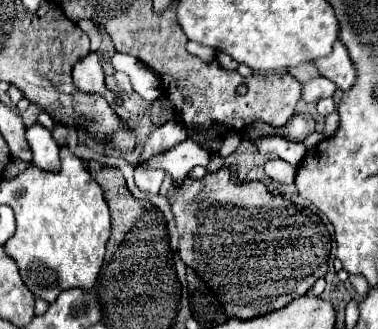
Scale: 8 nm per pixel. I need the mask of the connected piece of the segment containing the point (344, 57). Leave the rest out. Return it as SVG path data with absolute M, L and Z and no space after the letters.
M340 40L332 48L332 54L328 54L328 58L318 58L314 66L320 72L320 76L332 80L342 90L348 90L356 80L354 64L348 56L348 50L342 46Z

